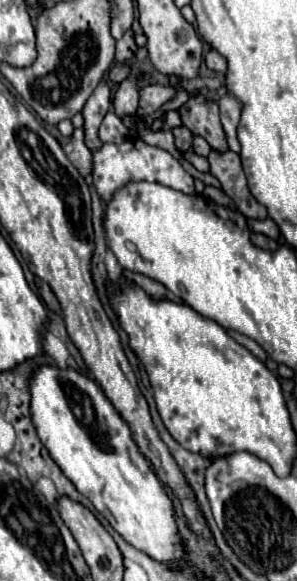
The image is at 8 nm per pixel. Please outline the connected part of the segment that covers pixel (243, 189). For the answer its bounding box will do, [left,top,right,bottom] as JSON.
[207,151,267,219]

